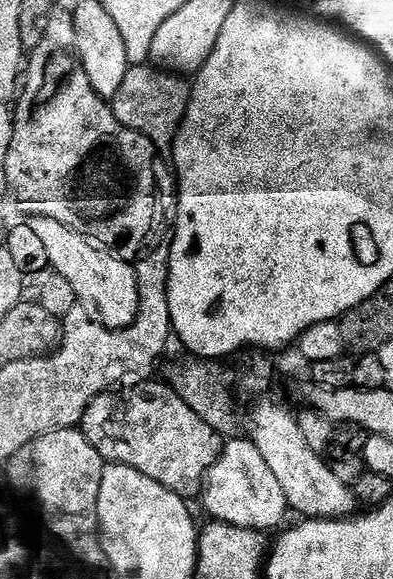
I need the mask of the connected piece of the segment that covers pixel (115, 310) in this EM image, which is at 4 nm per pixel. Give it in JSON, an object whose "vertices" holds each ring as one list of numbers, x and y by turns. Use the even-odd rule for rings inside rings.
{"vertices":[[61,221,42,224,40,231,43,243,47,246,52,272,68,279,78,298,95,310,96,316,106,328,114,331,130,329,141,310,136,268,124,256,94,243,88,232,80,233]]}

